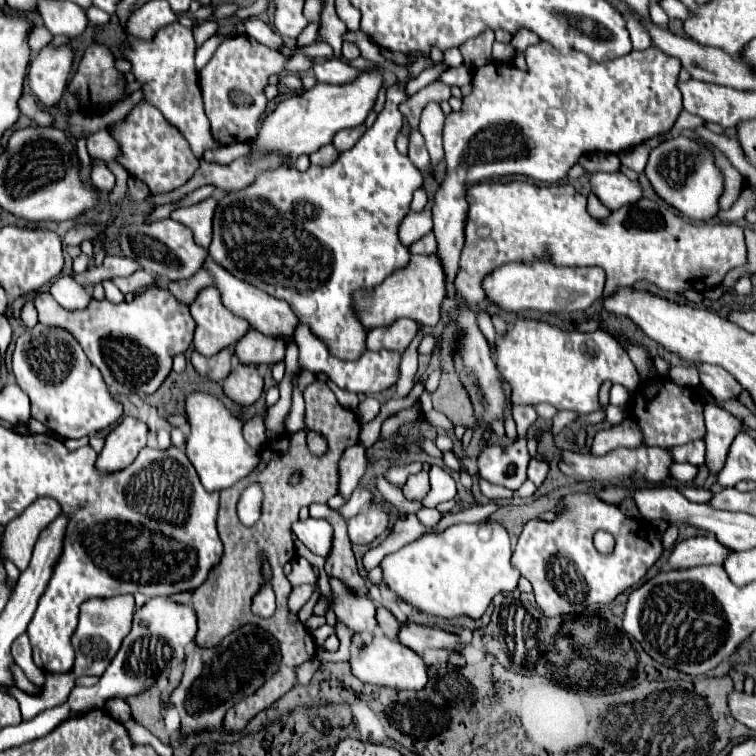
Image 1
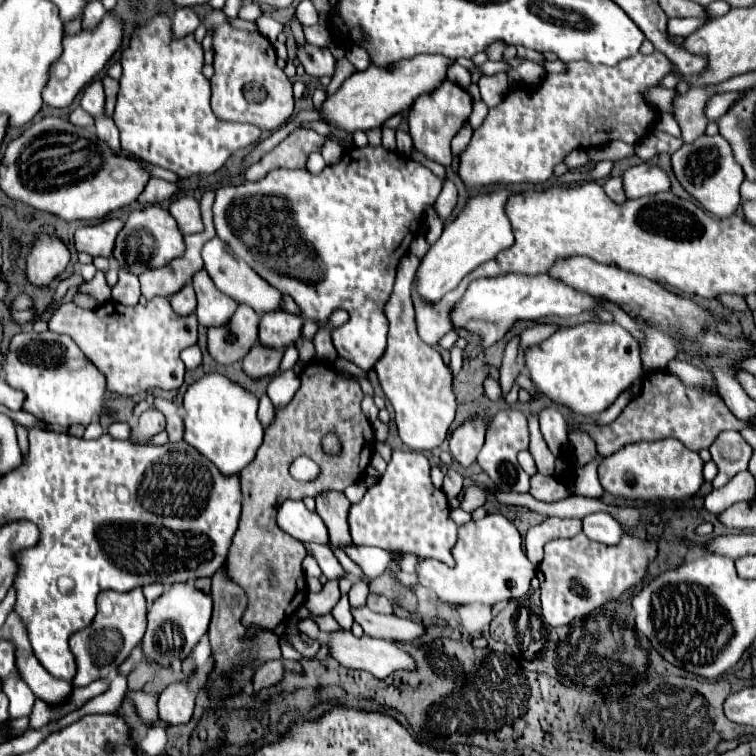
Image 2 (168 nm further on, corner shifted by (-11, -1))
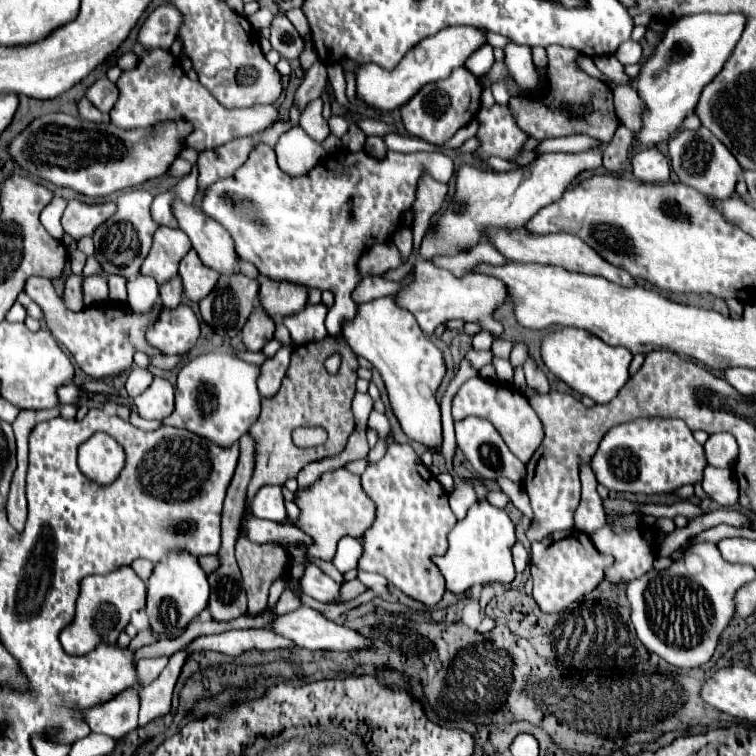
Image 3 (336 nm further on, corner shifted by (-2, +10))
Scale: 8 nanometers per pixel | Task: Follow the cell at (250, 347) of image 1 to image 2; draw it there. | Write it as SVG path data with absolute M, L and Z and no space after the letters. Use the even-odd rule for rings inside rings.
M283 309L269 311L261 317L259 337L267 347L287 347L293 345L301 337L303 315L287 313Z

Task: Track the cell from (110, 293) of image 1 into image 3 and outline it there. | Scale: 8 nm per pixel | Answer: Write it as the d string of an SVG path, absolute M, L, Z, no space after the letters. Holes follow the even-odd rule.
M104 272L84 278L84 306L104 304L108 300L108 276Z

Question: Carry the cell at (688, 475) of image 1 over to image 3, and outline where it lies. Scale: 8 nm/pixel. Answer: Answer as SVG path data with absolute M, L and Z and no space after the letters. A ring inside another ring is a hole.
M726 432L712 434L704 444L704 452L706 452L708 464L732 468L738 458L738 444L732 434L726 434Z

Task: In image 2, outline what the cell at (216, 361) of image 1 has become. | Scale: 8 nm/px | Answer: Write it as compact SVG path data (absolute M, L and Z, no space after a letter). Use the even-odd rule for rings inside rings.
M237 305L229 323L209 329L209 353L217 363L229 365L247 355L257 343L257 327L261 315L247 305Z

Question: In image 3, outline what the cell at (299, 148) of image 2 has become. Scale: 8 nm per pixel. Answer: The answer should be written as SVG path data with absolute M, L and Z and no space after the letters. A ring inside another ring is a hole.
M316 62L314 66L308 68L306 78L300 84L300 88L296 92L296 98L294 98L300 114L304 112L304 106L321 96L324 86L326 86L326 80L328 80L326 78L326 66L322 62Z

